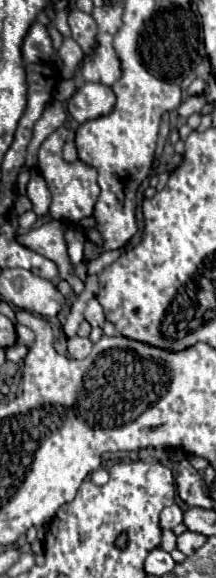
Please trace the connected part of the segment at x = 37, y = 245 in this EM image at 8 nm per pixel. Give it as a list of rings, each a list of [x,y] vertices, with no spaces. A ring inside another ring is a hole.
[[[51,219],[49,223],[41,225],[39,229],[31,229],[27,233],[21,233],[19,235],[19,241],[29,247],[31,251],[51,259],[57,263],[59,267],[59,275],[65,281],[69,281],[69,285],[81,293],[83,289],[83,281],[79,277],[75,277],[73,273],[73,267],[69,263],[69,257],[67,257],[67,241],[65,241],[65,229],[59,221]]]

